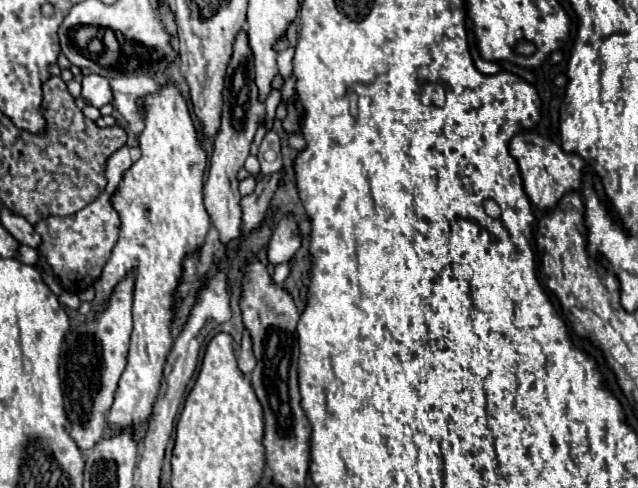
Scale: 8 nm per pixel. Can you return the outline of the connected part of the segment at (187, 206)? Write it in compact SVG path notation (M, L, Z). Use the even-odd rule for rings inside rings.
M166 84L156 94L150 94L146 104L146 128L140 134L142 158L124 174L124 182L112 196L114 208L120 214L120 240L114 246L112 258L104 266L100 280L94 284L94 310L100 310L114 284L126 276L126 270L138 270L128 364L120 378L116 400L108 412L108 430L112 434L130 424L146 428L146 420L158 396L166 354L174 342L172 298L176 284L180 282L182 258L204 244L210 228L210 218L202 202L206 154L200 148L186 100L176 86Z

